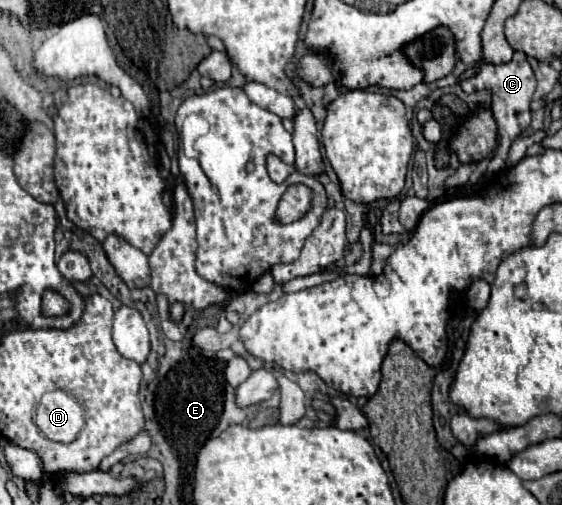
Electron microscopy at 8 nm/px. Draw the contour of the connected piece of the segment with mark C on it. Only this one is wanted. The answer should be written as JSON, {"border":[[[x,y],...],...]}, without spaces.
{"border":[[[516,51],[514,59],[510,63],[502,63],[502,65],[494,65],[494,63],[480,63],[480,69],[474,77],[462,79],[462,89],[466,93],[474,93],[474,91],[482,91],[482,89],[490,89],[492,91],[492,109],[494,109],[494,117],[498,123],[498,133],[500,133],[500,145],[494,151],[494,157],[488,163],[488,175],[496,175],[500,171],[506,169],[506,155],[508,149],[512,145],[512,141],[516,137],[520,137],[520,133],[530,125],[530,101],[536,89],[536,79],[532,73],[532,67],[526,59],[524,53]]]}

